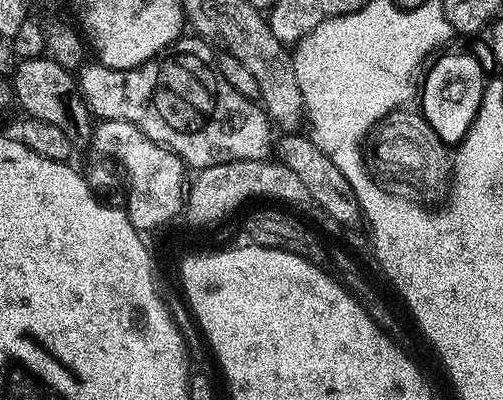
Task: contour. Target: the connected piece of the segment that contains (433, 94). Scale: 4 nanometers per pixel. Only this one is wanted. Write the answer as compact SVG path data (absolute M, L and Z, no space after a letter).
M448 53L431 67L424 81L421 114L438 128L444 141L464 137L479 111L485 84L486 76L476 58L466 53Z

